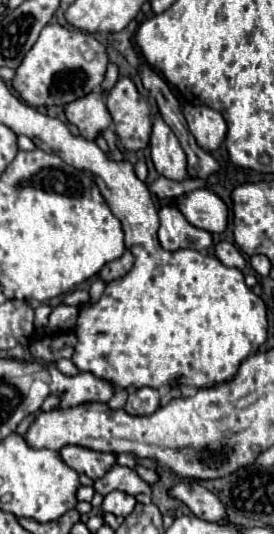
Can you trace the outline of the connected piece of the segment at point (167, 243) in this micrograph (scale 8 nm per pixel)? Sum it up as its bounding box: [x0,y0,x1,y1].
[159,206,213,252]

